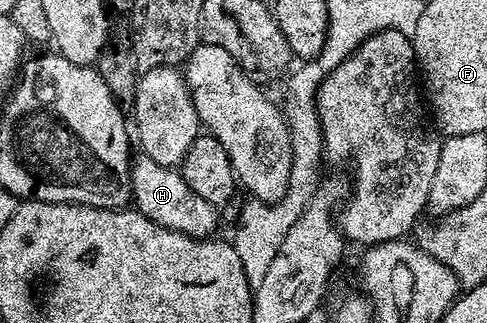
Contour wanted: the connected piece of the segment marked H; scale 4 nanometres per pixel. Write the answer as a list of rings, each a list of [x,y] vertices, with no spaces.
[[[143,153],[137,154],[132,161],[132,197],[135,210],[166,229],[195,239],[209,238],[215,232],[212,230],[216,227],[217,208],[202,201],[202,197],[198,197],[198,193],[186,185],[177,168],[158,165]]]

